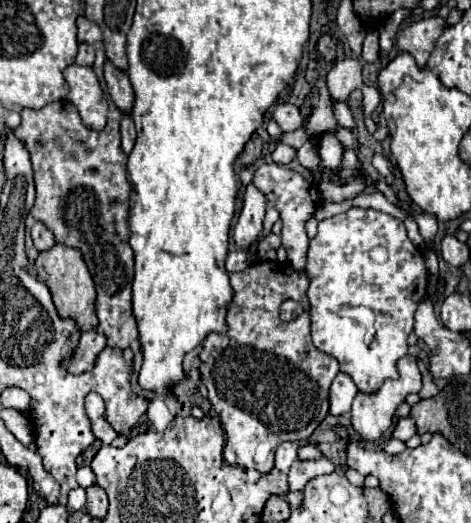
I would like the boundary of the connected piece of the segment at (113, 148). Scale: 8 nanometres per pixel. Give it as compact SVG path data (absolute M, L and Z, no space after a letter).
M60 100L50 102L38 110L24 108L20 110L20 126L16 128L16 136L24 140L34 168L34 184L36 184L36 202L30 210L30 216L42 222L48 230L52 230L54 240L58 244L76 248L82 252L82 258L94 276L96 284L96 316L98 316L98 332L106 336L106 346L112 348L128 348L132 340L138 338L136 320L132 314L132 274L134 274L134 256L128 246L128 198L132 186L126 178L126 154L120 146L120 124L108 120L108 124L96 132L88 130L78 110L72 102Z

